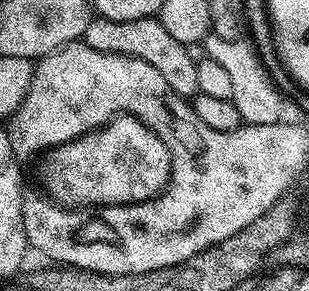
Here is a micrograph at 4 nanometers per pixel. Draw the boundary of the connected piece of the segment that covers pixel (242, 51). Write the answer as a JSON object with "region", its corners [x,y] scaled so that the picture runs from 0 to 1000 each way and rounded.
{"region":[[[673,117],[654,141],[657,186],[670,199],[706,210],[718,237],[731,237],[744,278],[757,289],[751,357],[770,375],[780,412],[803,430],[874,430],[909,419],[922,405],[919,357],[926,340],[909,326],[874,251],[848,223],[841,192],[828,186],[828,165],[799,131],[780,127],[757,141],[731,141],[722,127]]]}

